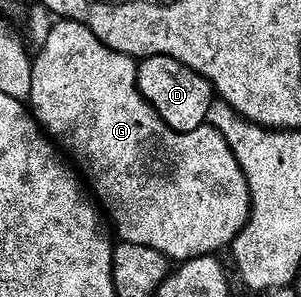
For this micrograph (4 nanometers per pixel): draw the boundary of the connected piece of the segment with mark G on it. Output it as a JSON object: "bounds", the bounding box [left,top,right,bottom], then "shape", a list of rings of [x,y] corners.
{"bounds":[27,20,253,263],"shape":[[[58,20],[53,25],[53,30],[47,38],[46,45],[39,49],[31,65],[33,78],[29,81],[29,97],[27,96],[31,112],[36,117],[37,123],[42,130],[76,162],[79,169],[79,164],[81,164],[82,170],[80,169],[80,172],[83,174],[84,180],[91,186],[92,192],[95,194],[96,200],[103,206],[108,220],[110,222],[113,220],[117,224],[118,234],[116,233],[116,236],[118,238],[121,236],[120,240],[124,244],[151,247],[162,253],[164,257],[169,258],[170,262],[173,263],[184,263],[193,257],[208,257],[220,254],[220,249],[228,250],[232,246],[233,240],[243,232],[245,224],[249,222],[249,210],[253,208],[253,200],[249,194],[247,179],[243,175],[243,171],[239,167],[227,139],[223,137],[219,130],[212,129],[206,123],[190,133],[180,133],[171,127],[167,127],[167,123],[163,123],[163,119],[146,103],[141,92],[137,90],[137,66],[138,62],[134,58],[125,57],[123,54],[108,48],[85,25],[79,24],[78,21]]]}

